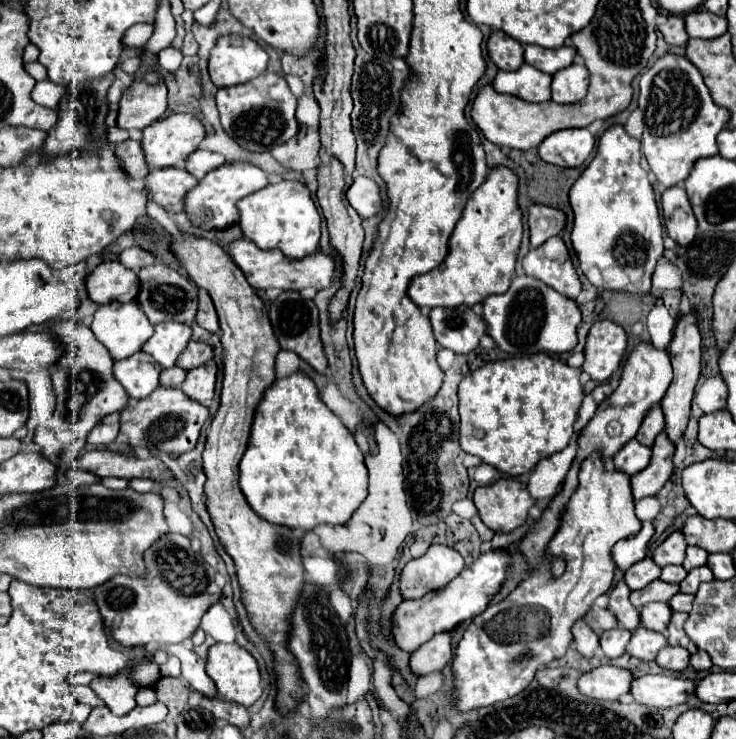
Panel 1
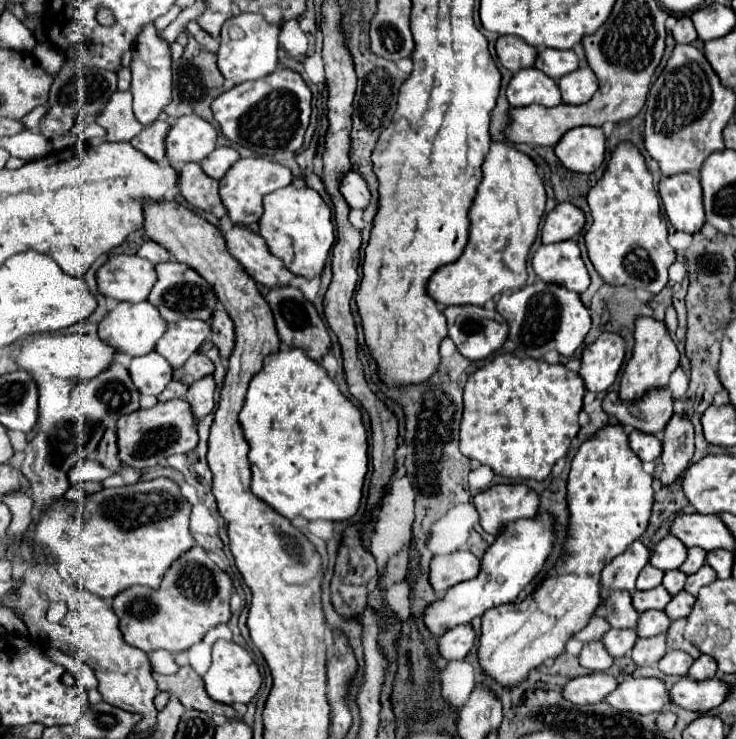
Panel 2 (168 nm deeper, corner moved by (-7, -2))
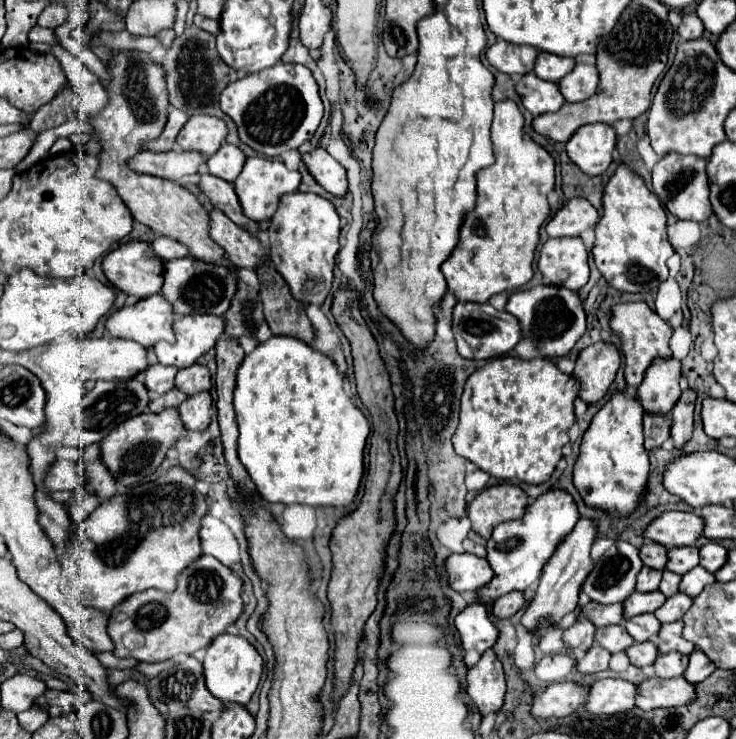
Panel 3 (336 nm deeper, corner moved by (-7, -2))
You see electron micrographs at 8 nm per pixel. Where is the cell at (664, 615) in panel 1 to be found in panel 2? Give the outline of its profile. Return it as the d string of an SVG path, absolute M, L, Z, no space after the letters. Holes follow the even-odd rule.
M647 610L639 616L639 626L637 626L637 634L639 636L655 636L655 634L663 634L667 632L671 620L667 618L667 614L663 610Z

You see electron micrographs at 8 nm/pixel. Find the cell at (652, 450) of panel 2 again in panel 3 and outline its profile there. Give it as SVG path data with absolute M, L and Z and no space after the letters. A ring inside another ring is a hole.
M647 412L643 418L643 430L645 430L645 448L647 450L659 448L669 438L671 416L651 416Z

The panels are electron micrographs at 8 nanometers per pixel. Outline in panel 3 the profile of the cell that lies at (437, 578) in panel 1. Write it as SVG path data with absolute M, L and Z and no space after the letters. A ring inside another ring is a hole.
M451 554L447 558L447 572L451 588L465 598L471 598L471 594L489 584L493 578L487 558L479 558L475 554Z

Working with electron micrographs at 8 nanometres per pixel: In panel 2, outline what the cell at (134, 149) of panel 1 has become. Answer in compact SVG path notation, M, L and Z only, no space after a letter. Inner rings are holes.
M153 122L151 126L143 128L133 140L131 140L131 146L137 148L139 152L143 152L147 158L155 160L157 164L163 164L167 162L165 160L165 148L163 148L163 140L165 140L165 134L167 134L167 122Z

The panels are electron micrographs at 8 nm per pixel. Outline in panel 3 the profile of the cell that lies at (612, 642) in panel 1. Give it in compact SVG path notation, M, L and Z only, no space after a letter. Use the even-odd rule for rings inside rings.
M623 624L597 628L595 640L597 640L603 648L607 648L611 654L621 652L621 650L627 650L627 648L633 644L633 640L631 640L629 632L623 628Z

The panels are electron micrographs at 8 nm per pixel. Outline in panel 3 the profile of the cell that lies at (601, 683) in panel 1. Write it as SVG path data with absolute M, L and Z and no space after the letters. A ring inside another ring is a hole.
M575 682L549 684L543 692L533 696L531 716L533 718L563 718L585 704L587 690Z

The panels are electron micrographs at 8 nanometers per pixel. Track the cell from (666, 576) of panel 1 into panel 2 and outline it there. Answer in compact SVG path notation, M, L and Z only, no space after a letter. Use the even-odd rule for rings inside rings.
M667 570L665 572L665 578L663 578L663 586L675 596L677 592L683 590L685 580L687 580L687 574L685 572L681 572L681 570Z

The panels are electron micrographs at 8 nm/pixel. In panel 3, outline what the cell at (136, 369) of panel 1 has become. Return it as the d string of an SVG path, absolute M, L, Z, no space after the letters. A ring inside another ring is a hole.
M151 364L151 368L145 370L145 386L147 390L157 396L165 394L175 386L175 374L179 370L175 366L163 366L163 364Z

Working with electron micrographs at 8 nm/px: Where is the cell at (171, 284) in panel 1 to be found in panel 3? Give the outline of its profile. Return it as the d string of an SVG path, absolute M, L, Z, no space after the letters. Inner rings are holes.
M187 256L165 264L165 284L161 288L161 294L169 300L175 314L179 316L185 316L185 314L223 316L229 310L233 296L237 294L237 278L227 266L209 264L193 256Z

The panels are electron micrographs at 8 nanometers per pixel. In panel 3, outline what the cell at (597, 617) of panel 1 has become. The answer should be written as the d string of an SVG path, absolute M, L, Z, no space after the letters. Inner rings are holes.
M579 618L571 628L563 632L563 642L567 648L589 650L593 646L593 638L595 638L595 626L585 618Z

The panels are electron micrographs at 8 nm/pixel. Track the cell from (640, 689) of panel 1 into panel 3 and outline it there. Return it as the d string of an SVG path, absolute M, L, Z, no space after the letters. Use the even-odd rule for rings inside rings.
M605 678L597 680L589 688L585 710L591 714L617 714L635 706L637 686L627 680Z

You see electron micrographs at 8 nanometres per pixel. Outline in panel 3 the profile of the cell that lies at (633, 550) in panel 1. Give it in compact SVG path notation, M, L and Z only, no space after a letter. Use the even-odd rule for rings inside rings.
M617 540L595 564L593 572L583 582L581 592L599 604L623 602L635 592L635 578L641 568L643 562L639 558L639 550Z

